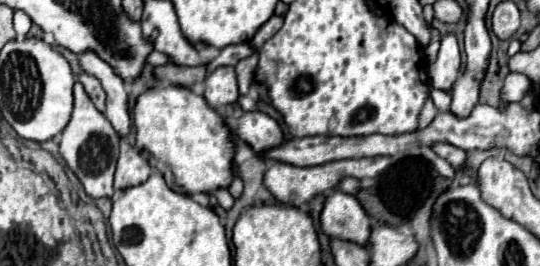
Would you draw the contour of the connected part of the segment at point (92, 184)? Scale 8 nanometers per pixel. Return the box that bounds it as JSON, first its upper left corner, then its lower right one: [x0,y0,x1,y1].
[60,83,118,199]

